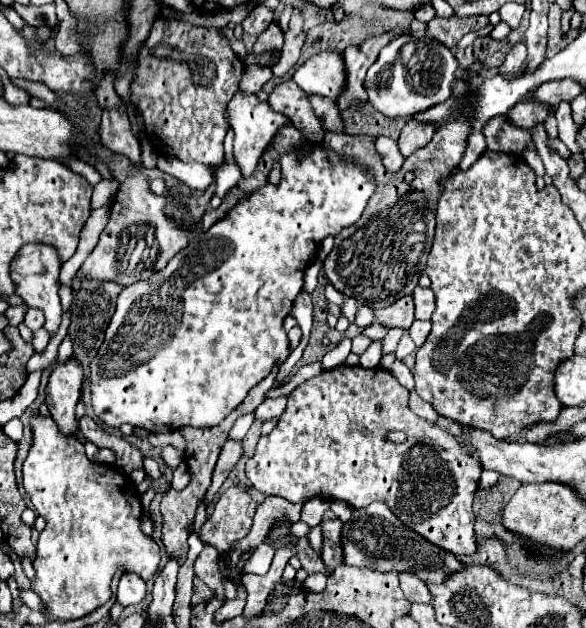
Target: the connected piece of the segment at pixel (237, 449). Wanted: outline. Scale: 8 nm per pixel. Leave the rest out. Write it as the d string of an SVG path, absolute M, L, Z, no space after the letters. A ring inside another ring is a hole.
M227 439L223 449L221 449L221 455L217 459L217 465L215 465L215 471L213 471L213 483L205 495L205 501L211 503L213 495L217 493L217 489L223 485L223 481L227 479L229 471L235 467L235 463L239 461L239 457L243 455L243 445L241 441L233 441L233 439Z

